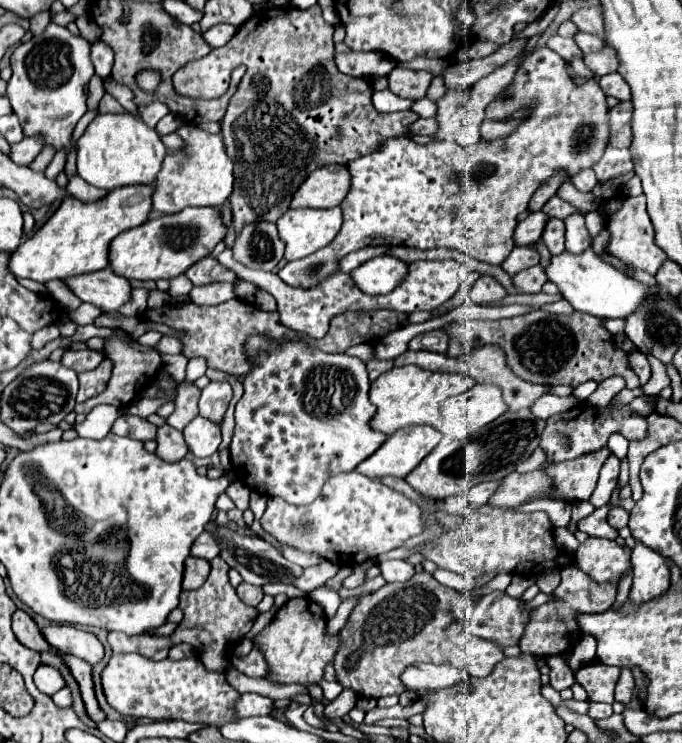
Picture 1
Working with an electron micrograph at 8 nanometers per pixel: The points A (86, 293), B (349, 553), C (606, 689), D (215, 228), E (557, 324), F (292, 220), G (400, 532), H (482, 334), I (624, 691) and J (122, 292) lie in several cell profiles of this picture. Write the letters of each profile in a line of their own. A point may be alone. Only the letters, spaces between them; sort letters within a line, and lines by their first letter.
A J
B G
C
D
E H
F
I

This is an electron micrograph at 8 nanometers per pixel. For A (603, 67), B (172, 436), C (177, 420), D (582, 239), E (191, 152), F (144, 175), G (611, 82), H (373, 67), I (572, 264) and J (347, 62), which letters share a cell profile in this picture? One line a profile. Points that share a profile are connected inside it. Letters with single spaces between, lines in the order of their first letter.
A
B
C
D
E
F
G
H J
I

